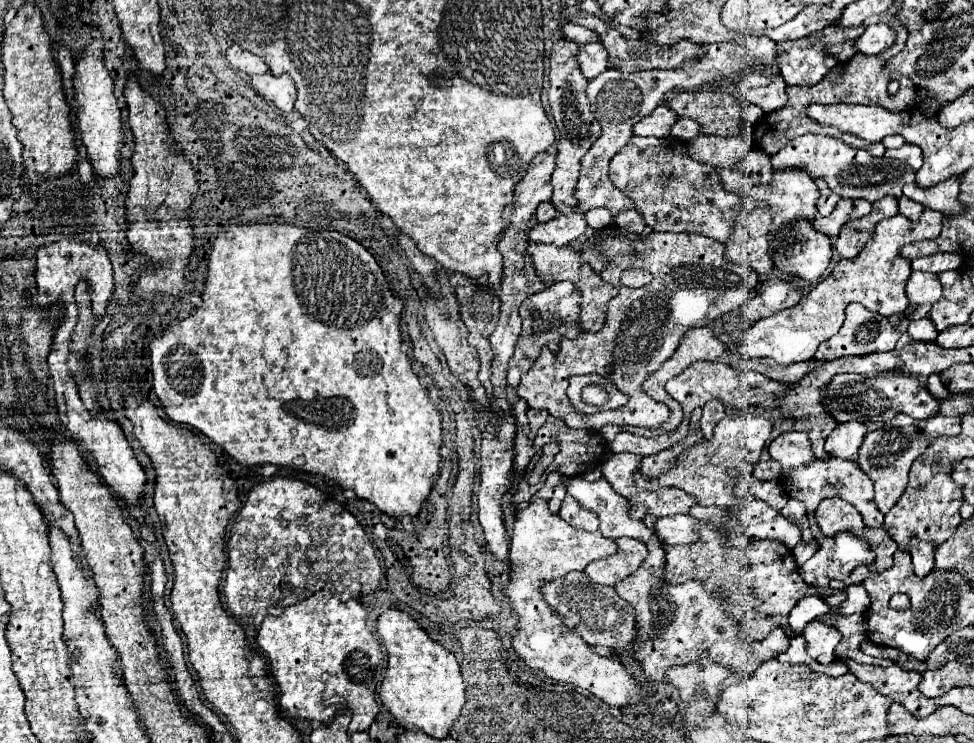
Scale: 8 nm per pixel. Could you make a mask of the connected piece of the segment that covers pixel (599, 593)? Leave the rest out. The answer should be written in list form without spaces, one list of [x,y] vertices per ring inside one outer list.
[[[570,572],[560,580],[544,582],[542,586],[544,600],[548,606],[562,618],[564,626],[582,636],[582,640],[590,646],[606,646],[606,648],[628,648],[636,638],[634,610],[628,602],[624,602],[612,586],[600,586],[588,580],[584,572]]]

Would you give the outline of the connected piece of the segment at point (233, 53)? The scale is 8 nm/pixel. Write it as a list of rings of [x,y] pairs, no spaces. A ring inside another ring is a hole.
[[[232,44],[226,52],[226,58],[228,62],[238,68],[240,72],[248,74],[248,76],[254,76],[254,74],[266,74],[270,68],[266,66],[266,62],[254,54],[250,54],[248,50],[240,48],[238,44]]]

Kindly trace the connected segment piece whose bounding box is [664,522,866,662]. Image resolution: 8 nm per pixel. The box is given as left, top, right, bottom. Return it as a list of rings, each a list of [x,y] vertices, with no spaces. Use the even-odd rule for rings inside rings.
[[[698,522],[698,532],[700,532],[698,544],[676,546],[666,550],[666,568],[664,568],[666,584],[684,584],[688,580],[700,580],[704,588],[708,588],[708,592],[726,592],[728,598],[724,602],[724,612],[728,612],[728,616],[738,620],[742,628],[740,638],[748,644],[764,640],[774,628],[782,628],[786,636],[794,636],[788,624],[790,610],[796,606],[800,598],[818,596],[832,608],[828,614],[822,614],[816,620],[824,624],[834,624],[842,632],[842,640],[836,646],[836,658],[866,662],[866,656],[860,650],[852,650],[852,644],[860,644],[864,640],[866,616],[864,614],[846,616],[840,612],[838,604],[846,600],[846,592],[834,592],[838,596],[832,598],[826,594],[826,590],[808,586],[796,568],[792,552],[784,548],[784,544],[776,540],[752,540],[752,546],[748,550],[736,550],[728,546],[724,534],[716,532],[706,522]]]

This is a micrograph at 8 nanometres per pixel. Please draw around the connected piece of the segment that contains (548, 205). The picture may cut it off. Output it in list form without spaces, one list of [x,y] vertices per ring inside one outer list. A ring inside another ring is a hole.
[[[542,202],[535,212],[538,222],[548,222],[557,216],[557,211],[552,202]]]

